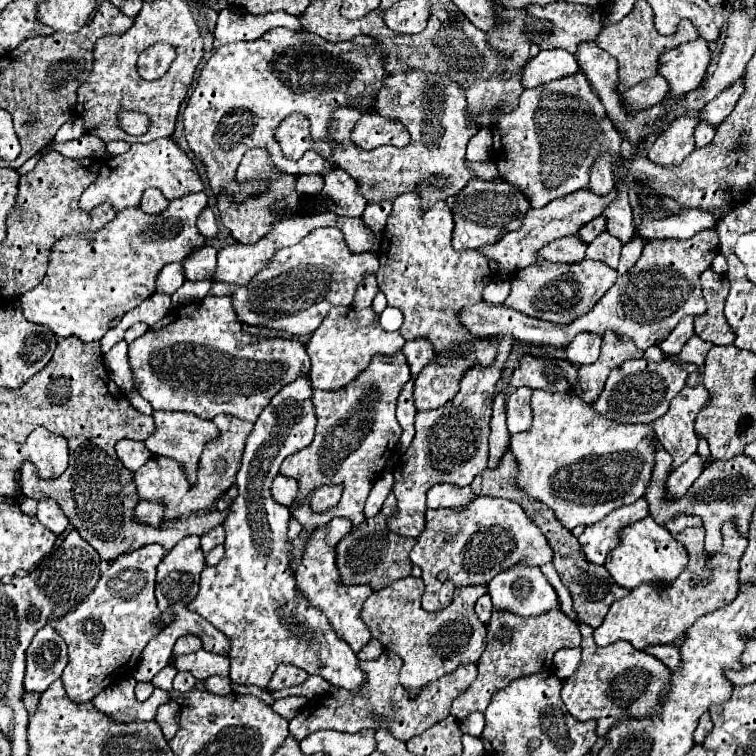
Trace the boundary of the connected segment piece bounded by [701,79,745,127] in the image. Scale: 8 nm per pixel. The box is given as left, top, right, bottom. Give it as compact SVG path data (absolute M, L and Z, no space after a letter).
M743 79L735 81L733 85L729 85L725 91L721 91L713 101L709 101L703 109L701 109L701 119L709 121L711 125L719 125L735 107L735 103L739 101L741 93L745 91Z

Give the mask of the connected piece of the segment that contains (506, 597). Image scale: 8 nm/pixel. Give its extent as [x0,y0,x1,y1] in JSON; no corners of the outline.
[487,561,559,617]

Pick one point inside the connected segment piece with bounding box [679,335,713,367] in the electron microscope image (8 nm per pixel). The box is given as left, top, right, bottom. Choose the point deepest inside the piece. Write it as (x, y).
(695, 349)

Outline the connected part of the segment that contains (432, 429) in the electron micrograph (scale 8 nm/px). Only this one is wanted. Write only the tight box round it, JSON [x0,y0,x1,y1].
[387,339,511,537]

